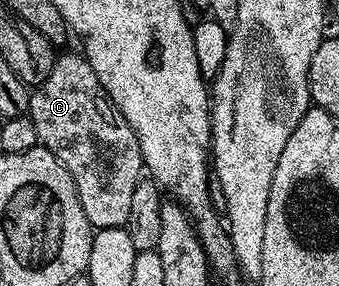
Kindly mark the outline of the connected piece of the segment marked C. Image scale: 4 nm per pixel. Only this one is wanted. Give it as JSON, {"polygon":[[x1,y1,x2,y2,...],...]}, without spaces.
{"polygon":[[61,54,57,58,54,69,50,73,50,77,46,77,46,81,42,81,39,87,35,88,28,96,28,118,34,121,34,129,38,129,38,137,40,138,39,146,45,147,50,153,54,153,54,157,58,157,58,161,70,173,70,177,74,181,74,185,78,189,78,197,82,201,82,209,86,213,86,217,90,221,93,229,101,227,123,227,127,228,128,218,130,217,130,204,134,198,134,185,138,178,138,174,144,167,144,158,140,152,140,142,138,137,130,129,130,125,126,121,126,117,122,117,122,113,112,104,112,98,108,95,108,91,100,84,98,77,94,73,94,69,84,58,83,54,76,55]]}

